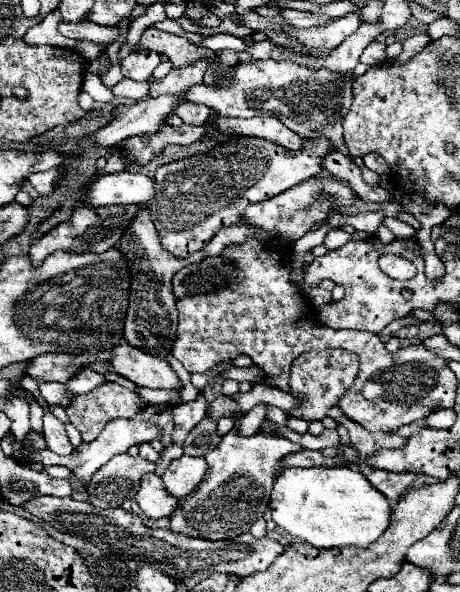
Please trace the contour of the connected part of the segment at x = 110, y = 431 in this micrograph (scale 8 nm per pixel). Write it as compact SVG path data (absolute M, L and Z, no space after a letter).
M156 405L156 407L146 407L144 411L140 411L134 419L114 419L110 421L104 431L98 435L98 439L90 441L90 443L80 443L80 447L76 447L70 455L60 457L56 453L52 453L50 449L42 451L42 463L44 465L64 465L68 467L84 485L88 485L90 477L114 455L118 453L126 453L128 447L132 445L140 445L144 441L152 441L156 437L162 437L164 447L172 445L172 431L174 431L174 421L172 421L172 407L170 405Z

